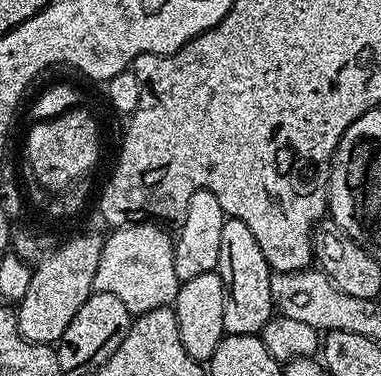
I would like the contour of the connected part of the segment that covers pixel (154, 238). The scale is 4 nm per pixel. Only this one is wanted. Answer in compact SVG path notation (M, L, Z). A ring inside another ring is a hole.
M134 223L114 228L110 232L113 234L105 237L101 248L93 292L115 295L130 315L140 315L176 302L179 282L173 262L175 241L161 229L164 228L157 223Z

